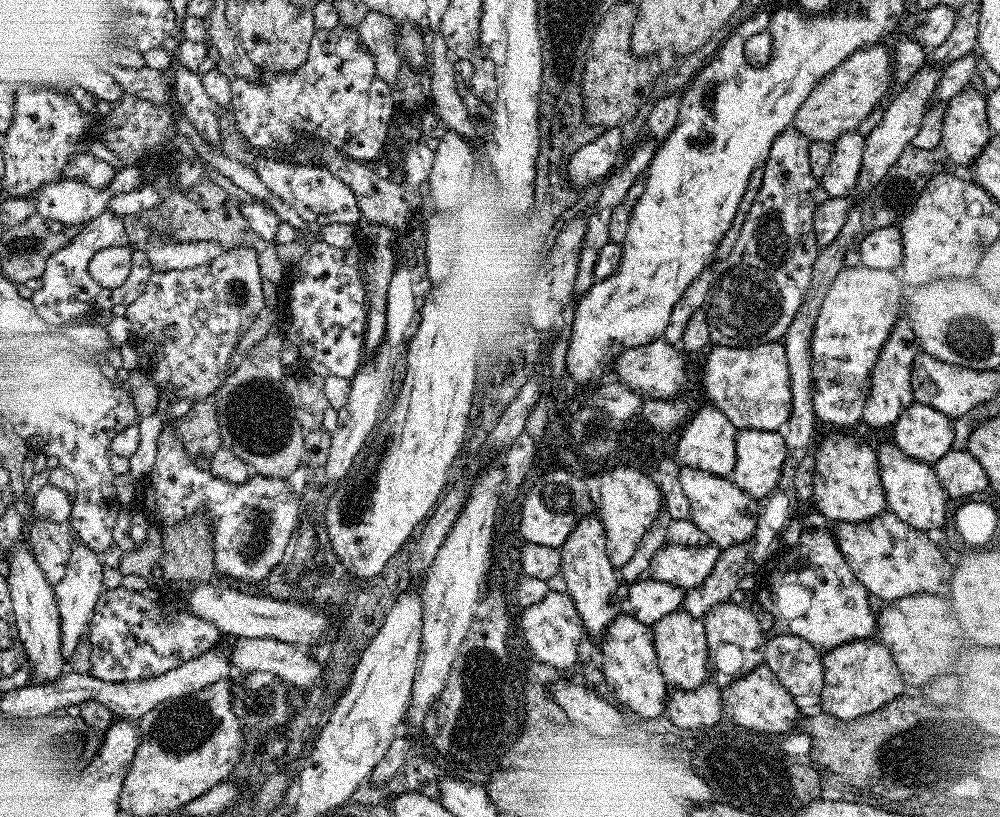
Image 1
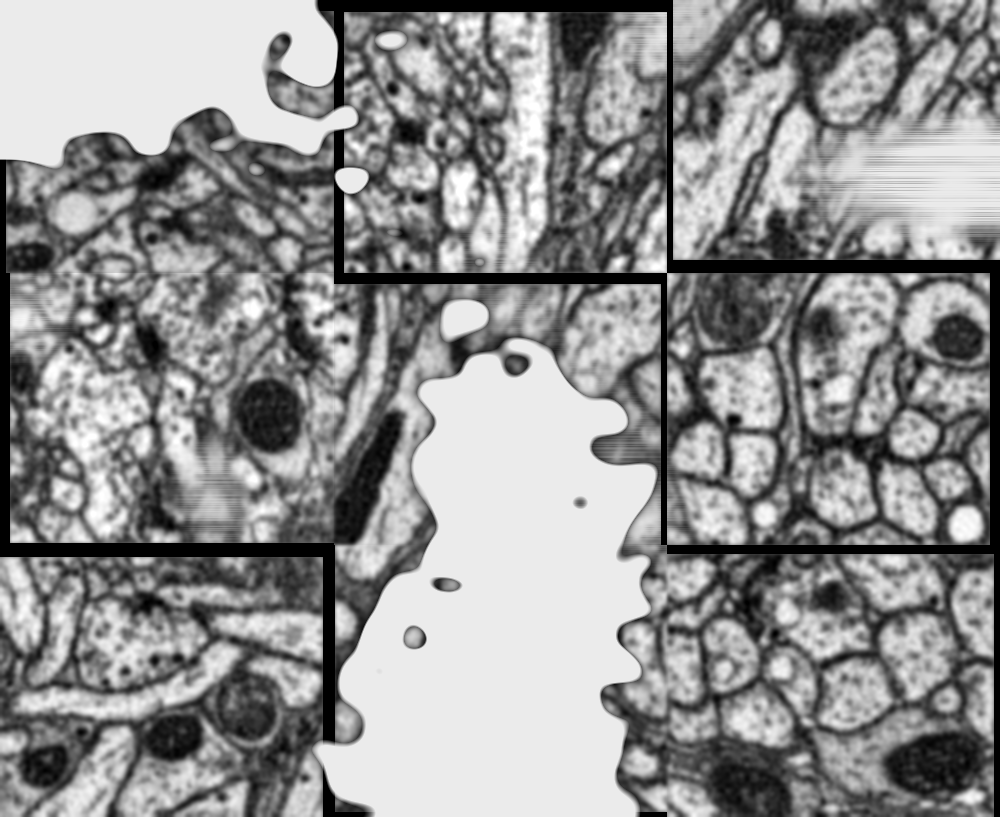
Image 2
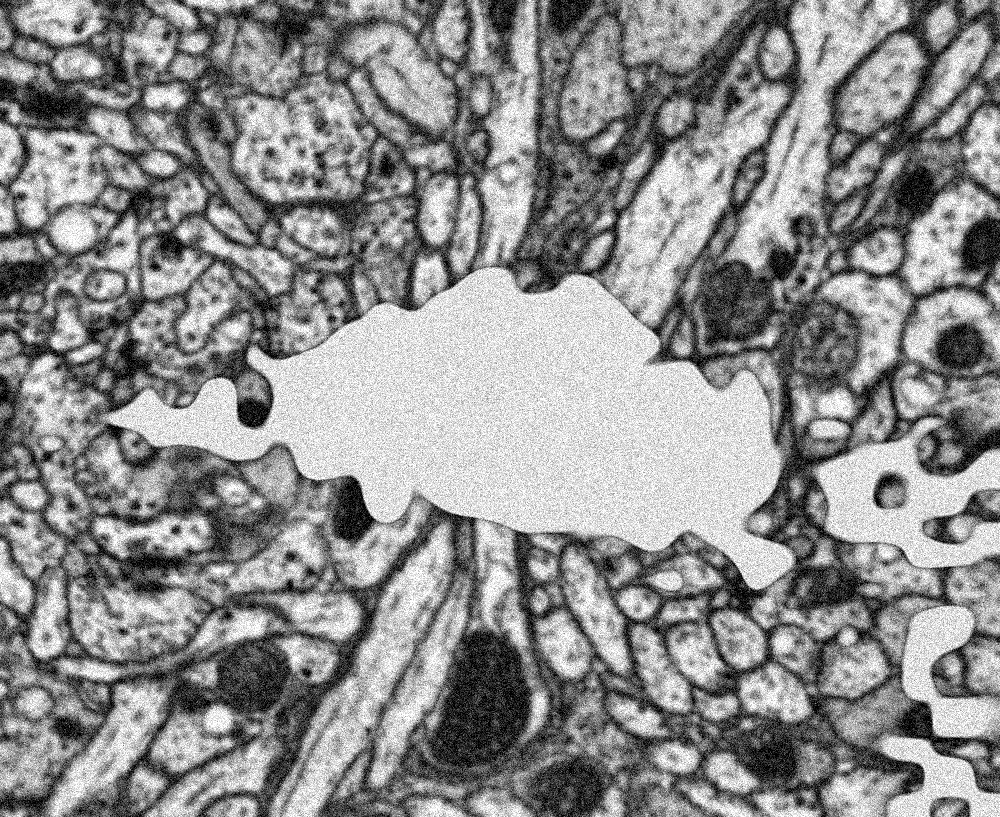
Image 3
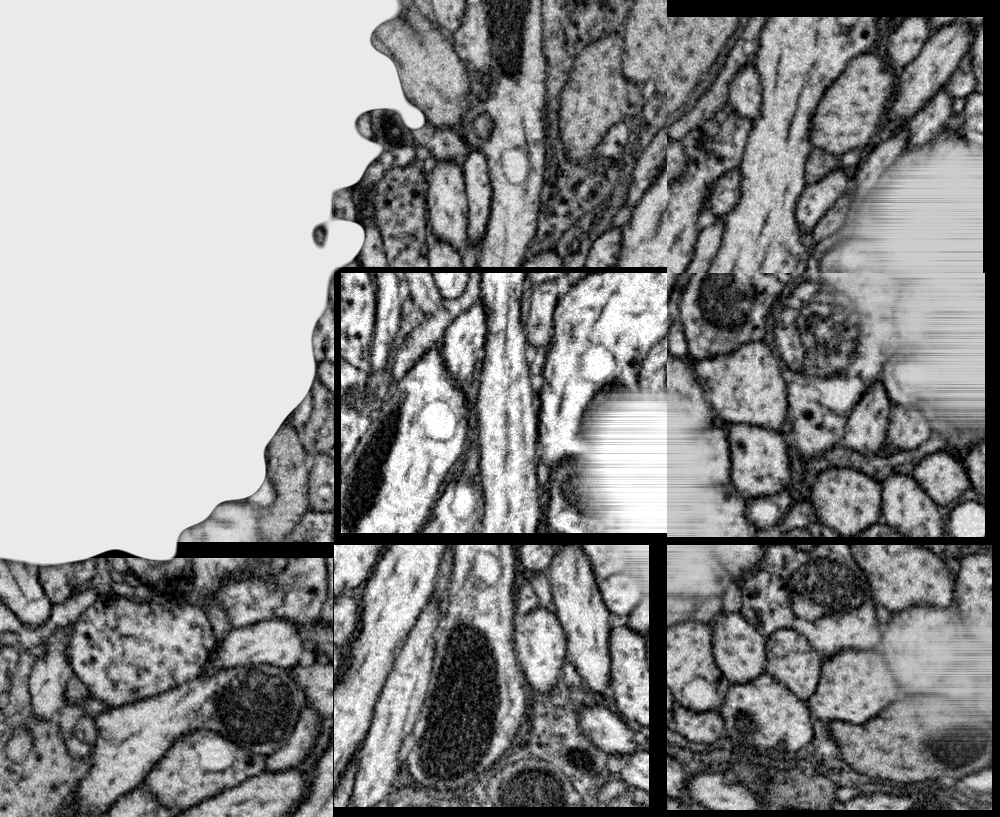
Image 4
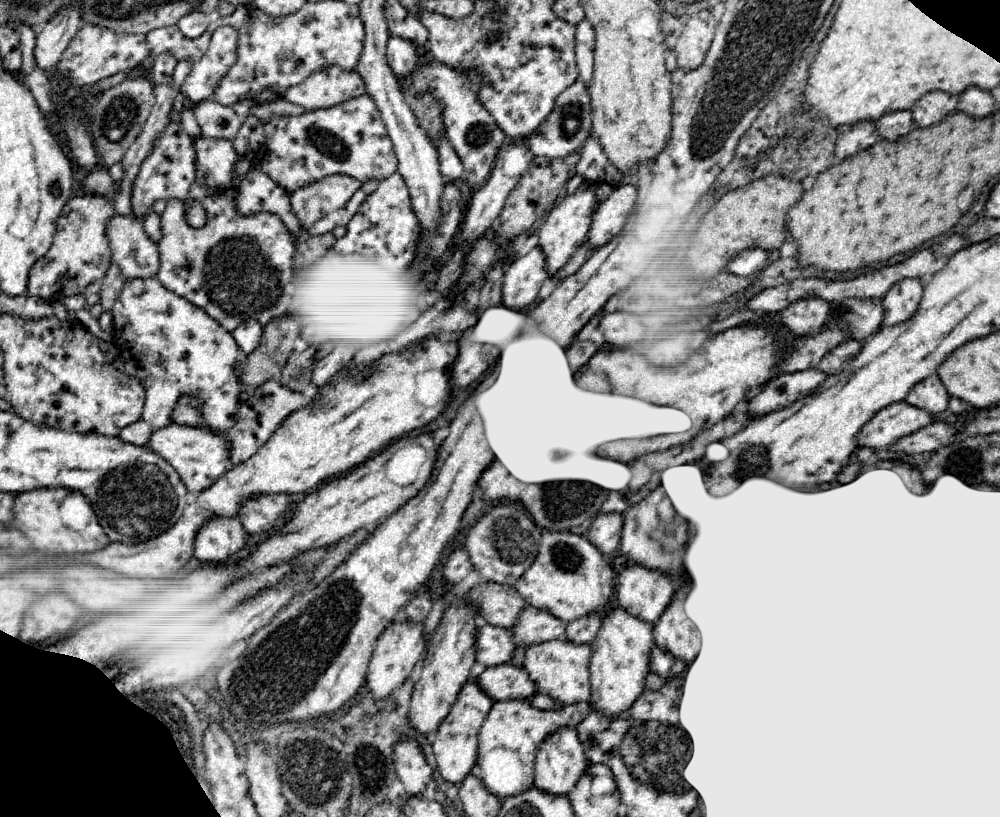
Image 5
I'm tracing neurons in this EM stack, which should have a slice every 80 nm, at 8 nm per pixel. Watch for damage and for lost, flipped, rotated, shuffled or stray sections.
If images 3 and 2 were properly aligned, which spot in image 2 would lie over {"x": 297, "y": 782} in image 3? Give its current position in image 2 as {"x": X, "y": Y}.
{"x": 296, "y": 813}

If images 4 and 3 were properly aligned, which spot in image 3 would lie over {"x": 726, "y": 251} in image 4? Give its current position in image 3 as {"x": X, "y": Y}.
{"x": 745, "y": 227}

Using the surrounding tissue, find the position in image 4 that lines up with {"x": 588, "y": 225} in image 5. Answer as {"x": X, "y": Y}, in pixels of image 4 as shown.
{"x": 465, "y": 202}

